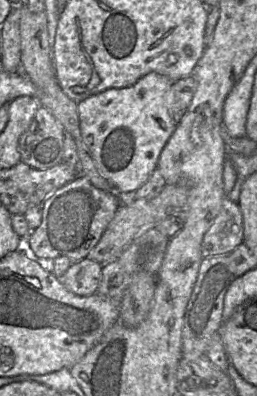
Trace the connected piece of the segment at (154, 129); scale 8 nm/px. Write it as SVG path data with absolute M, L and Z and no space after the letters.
M150 72L125 88L110 88L78 103L77 110L83 141L99 173L113 186L119 196L132 196L157 169L162 149L177 127L169 109L169 90L173 81L157 72Z

